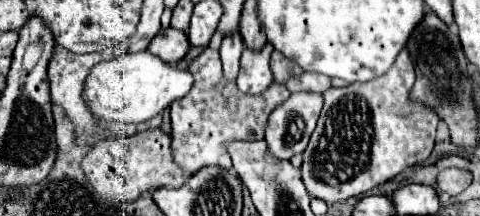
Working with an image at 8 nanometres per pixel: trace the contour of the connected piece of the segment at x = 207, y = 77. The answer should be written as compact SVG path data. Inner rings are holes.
M205 49L195 61L191 61L189 71L195 79L191 91L183 99L179 99L179 103L171 105L173 159L187 177L211 165L217 165L221 169L231 169L231 159L223 149L223 143L263 139L263 127L267 123L269 113L283 101L287 101L291 93L287 91L287 87L279 87L279 83L273 83L267 89L267 95L261 97L241 95L235 83L227 83L223 79L219 51L213 49Z

